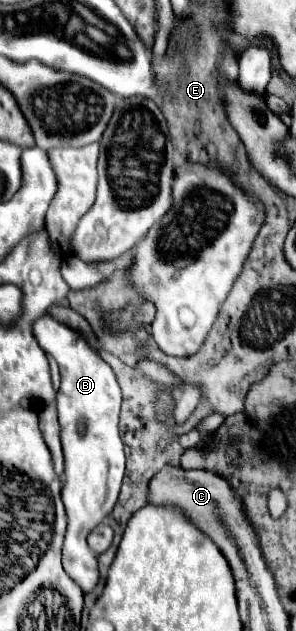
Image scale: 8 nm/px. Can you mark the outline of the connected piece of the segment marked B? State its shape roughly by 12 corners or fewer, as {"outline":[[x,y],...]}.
{"outline":[[33,325],[57,361],[69,517],[63,569],[99,581],[87,535],[125,473],[121,389],[79,333]]}

